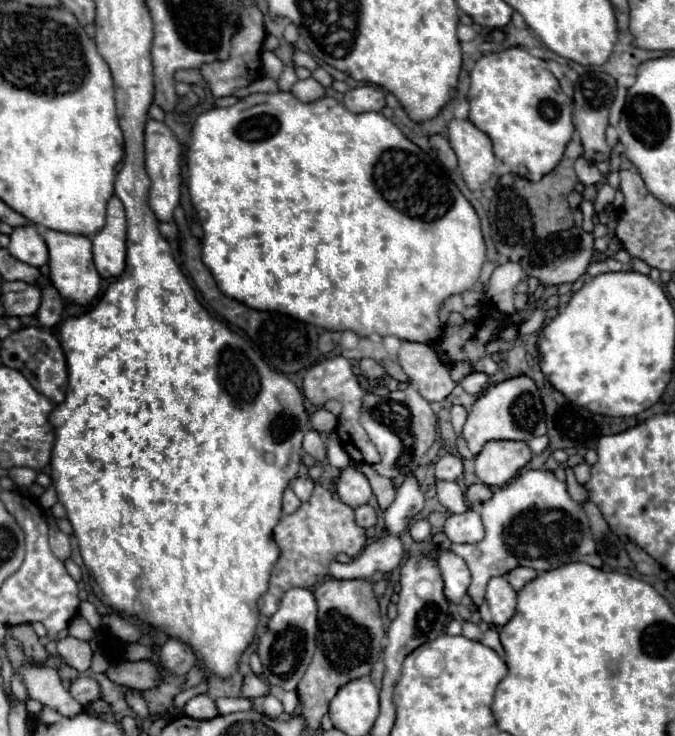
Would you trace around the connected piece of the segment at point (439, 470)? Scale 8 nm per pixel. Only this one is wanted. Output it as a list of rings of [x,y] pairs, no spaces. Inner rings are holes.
[[[446,454],[436,462],[436,480],[456,480],[462,476],[462,458]]]

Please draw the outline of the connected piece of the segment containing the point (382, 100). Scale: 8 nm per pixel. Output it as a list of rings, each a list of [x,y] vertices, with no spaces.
[[[360,86],[354,90],[348,90],[344,94],[344,106],[350,112],[380,112],[386,106],[386,94],[384,90],[376,88],[376,86]]]

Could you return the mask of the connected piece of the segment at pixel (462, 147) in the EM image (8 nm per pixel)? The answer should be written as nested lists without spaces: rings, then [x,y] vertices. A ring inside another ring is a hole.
[[[452,120],[448,140],[458,156],[458,168],[470,190],[484,190],[496,178],[496,158],[490,138],[470,120]]]

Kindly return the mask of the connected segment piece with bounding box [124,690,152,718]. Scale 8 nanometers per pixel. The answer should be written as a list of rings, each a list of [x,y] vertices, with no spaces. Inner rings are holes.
[[[126,692],[124,694],[124,698],[126,698],[126,702],[128,702],[128,706],[132,706],[132,710],[140,716],[140,718],[148,718],[148,716],[152,716],[150,712],[148,712],[148,708],[146,708],[146,702],[144,702],[144,698],[140,696],[140,694],[134,694],[134,692]]]

